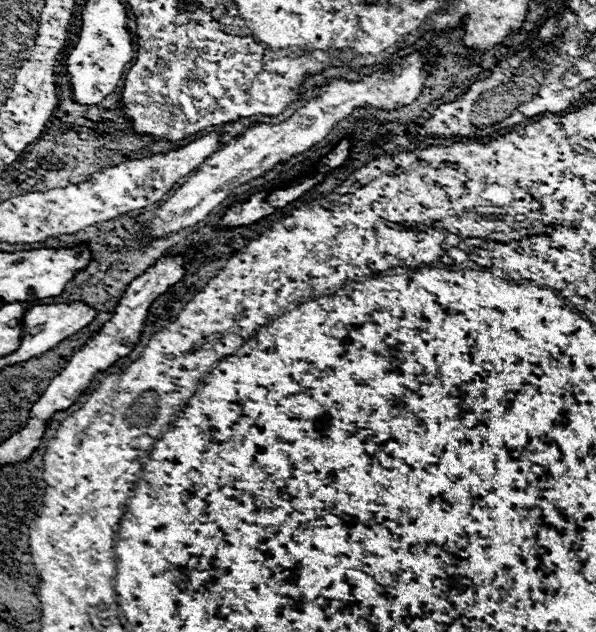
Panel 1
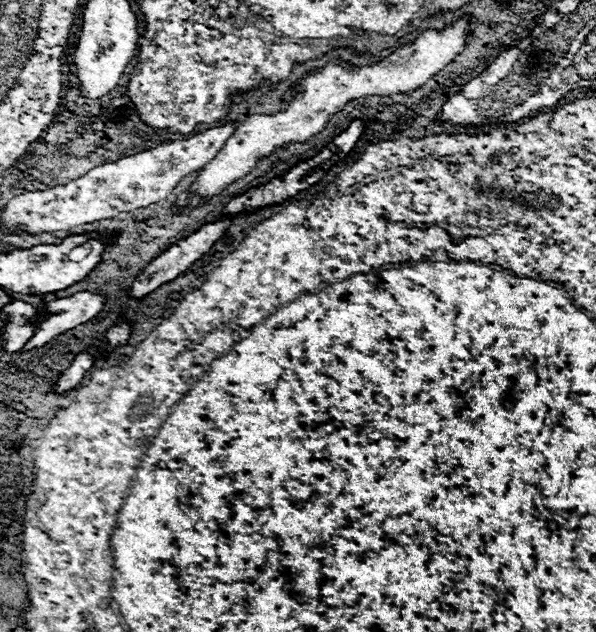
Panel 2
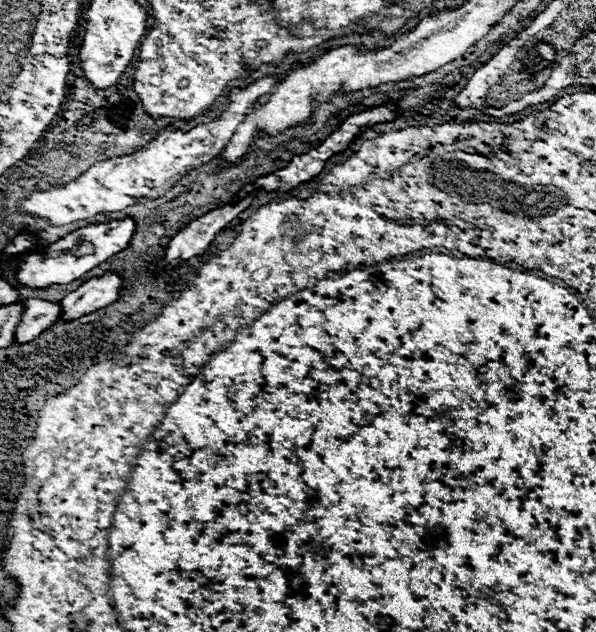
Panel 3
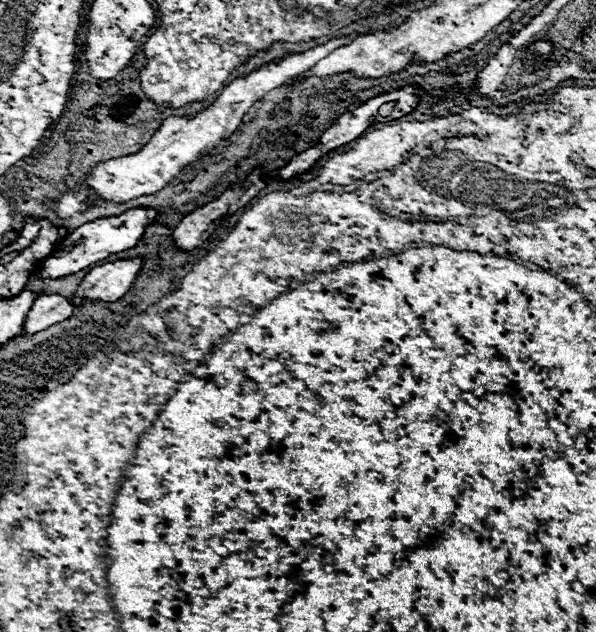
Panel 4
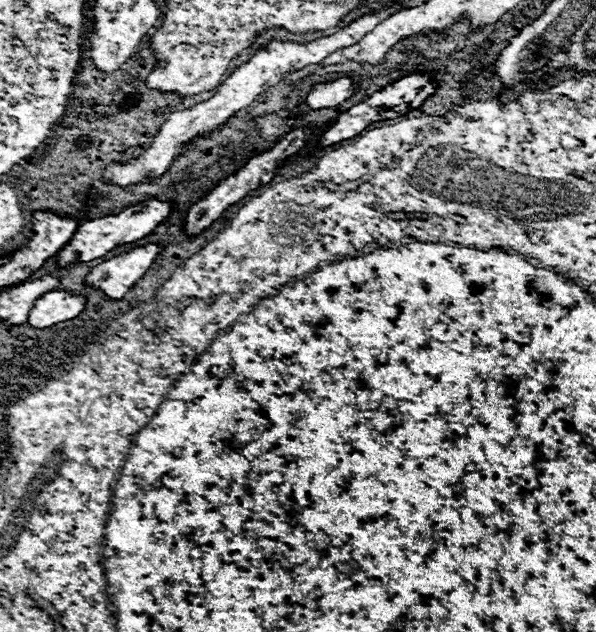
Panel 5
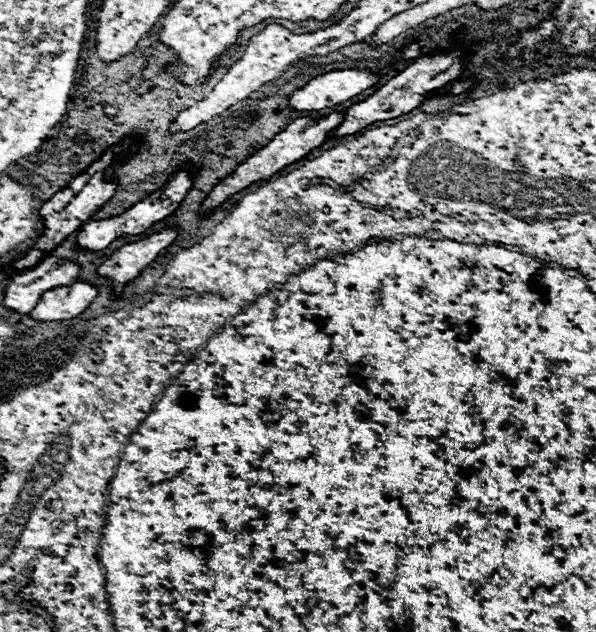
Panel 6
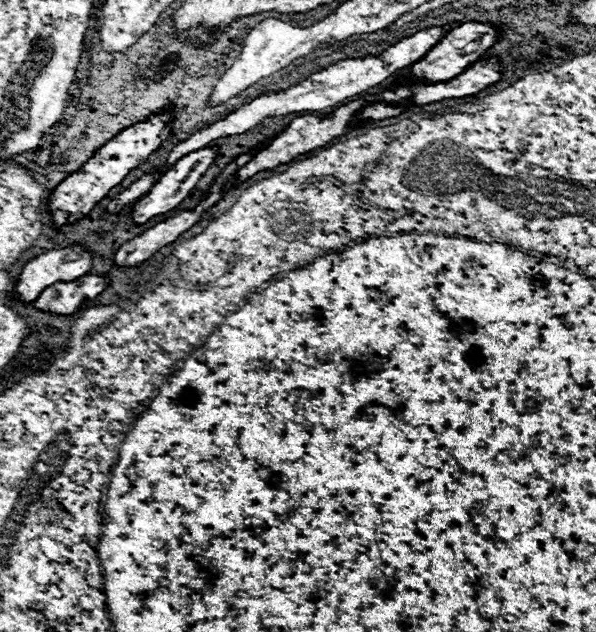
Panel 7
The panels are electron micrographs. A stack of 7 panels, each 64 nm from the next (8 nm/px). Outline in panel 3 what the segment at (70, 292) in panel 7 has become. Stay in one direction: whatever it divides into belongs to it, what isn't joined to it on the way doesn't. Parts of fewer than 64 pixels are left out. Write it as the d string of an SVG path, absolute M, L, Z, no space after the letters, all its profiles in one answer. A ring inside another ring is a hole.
M30 298L26 300L24 318L20 320L20 326L16 328L16 344L30 342L44 330L48 330L54 322L58 322L62 316L60 302Z

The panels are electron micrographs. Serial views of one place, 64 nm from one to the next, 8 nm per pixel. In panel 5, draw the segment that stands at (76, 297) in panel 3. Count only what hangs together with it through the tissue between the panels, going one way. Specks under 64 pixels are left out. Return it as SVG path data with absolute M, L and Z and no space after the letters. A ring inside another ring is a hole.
M152 242L122 252L92 268L92 272L86 276L86 282L94 288L100 288L108 298L120 300L128 292L128 288L132 288L144 276L162 248L162 244Z

